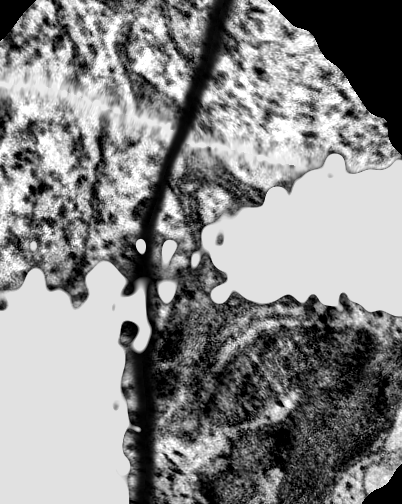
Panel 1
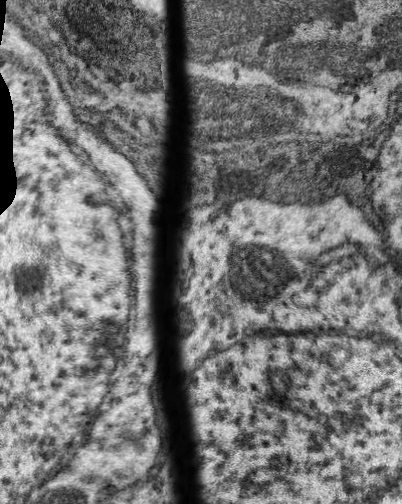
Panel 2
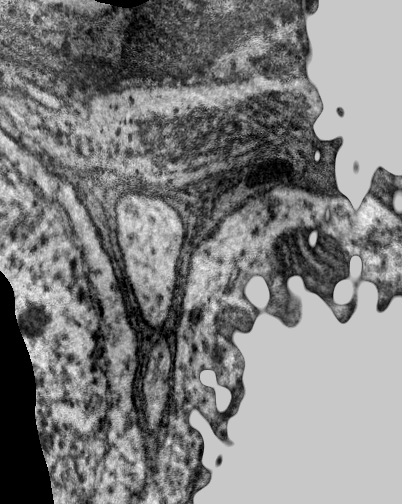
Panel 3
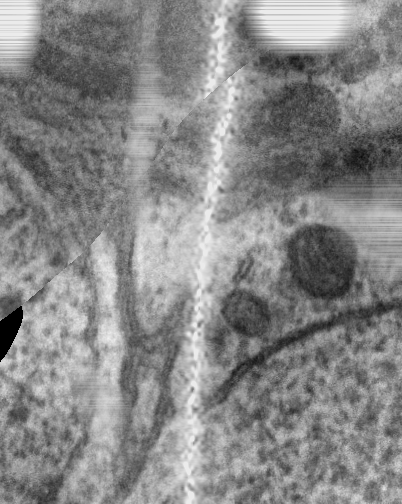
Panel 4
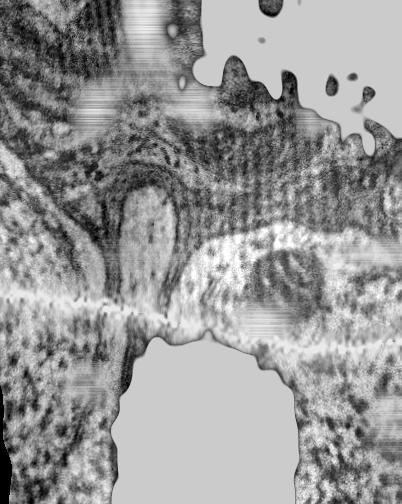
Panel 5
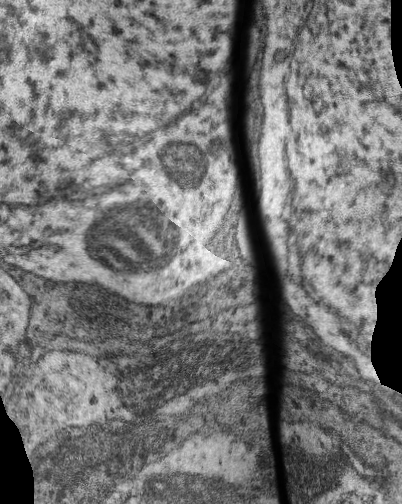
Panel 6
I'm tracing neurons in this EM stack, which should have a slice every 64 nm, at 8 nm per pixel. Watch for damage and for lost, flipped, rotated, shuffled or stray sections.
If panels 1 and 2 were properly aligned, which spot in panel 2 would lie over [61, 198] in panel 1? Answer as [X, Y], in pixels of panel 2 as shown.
[220, 392]

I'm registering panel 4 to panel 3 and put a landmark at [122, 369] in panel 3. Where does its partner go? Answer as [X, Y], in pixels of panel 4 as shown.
[113, 355]

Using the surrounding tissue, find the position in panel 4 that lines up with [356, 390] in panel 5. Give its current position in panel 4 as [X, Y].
[364, 366]

